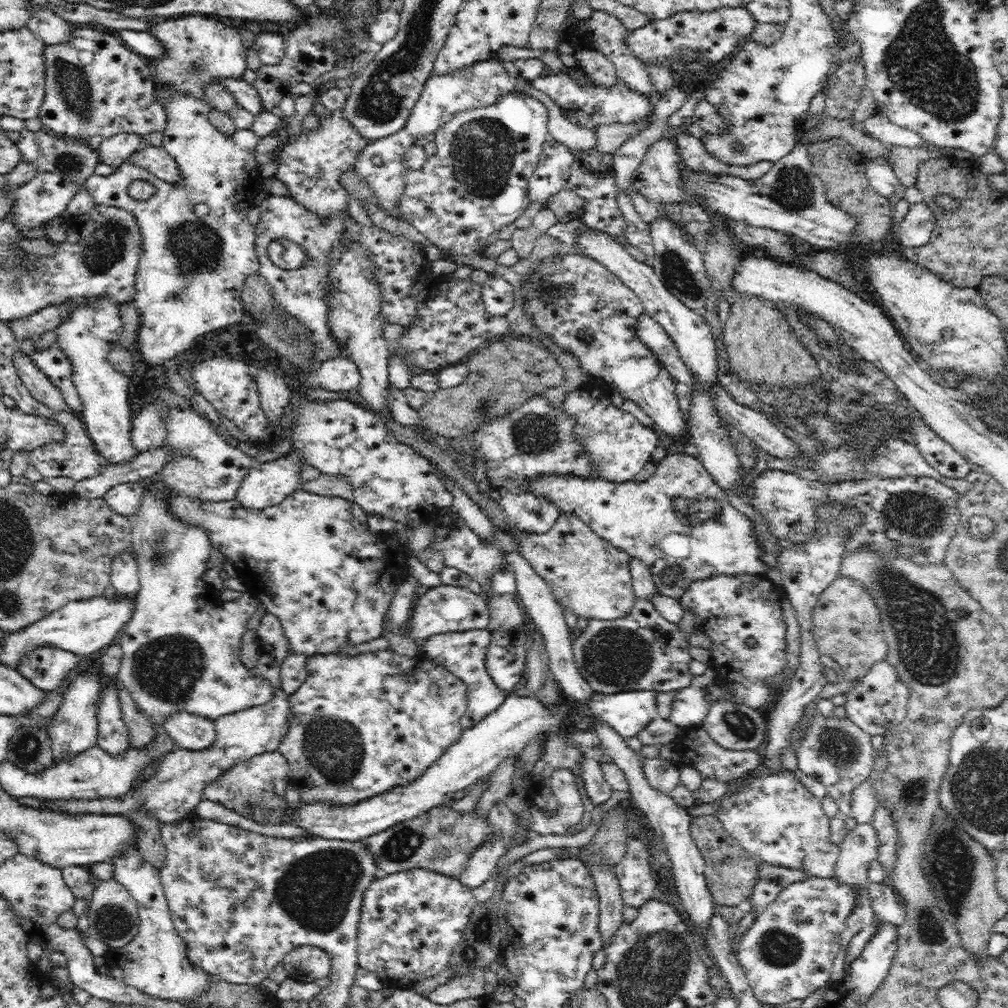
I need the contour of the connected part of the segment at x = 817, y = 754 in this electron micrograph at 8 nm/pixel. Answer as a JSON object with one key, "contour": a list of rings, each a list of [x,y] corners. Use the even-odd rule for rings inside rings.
{"contour":[[[816,711],[812,724],[802,738],[799,729],[792,730],[791,743],[796,743],[797,768],[805,775],[815,778],[826,787],[830,797],[838,805],[838,812],[830,820],[830,839],[832,843],[839,845],[843,836],[848,832],[844,827],[844,820],[851,818],[851,798],[853,791],[863,784],[873,774],[874,750],[871,744],[873,738],[868,732],[864,732],[852,720],[846,716],[838,718],[822,716]]]}

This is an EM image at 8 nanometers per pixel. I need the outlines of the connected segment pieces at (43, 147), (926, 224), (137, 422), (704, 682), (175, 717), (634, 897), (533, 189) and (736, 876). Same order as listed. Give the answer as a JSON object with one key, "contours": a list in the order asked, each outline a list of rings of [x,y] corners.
{"contours":[[[[26,127],[20,131],[20,137],[16,146],[20,149],[22,161],[36,165],[38,171],[58,173],[62,179],[74,181],[80,186],[95,173],[97,164],[102,162],[99,151],[90,148],[86,141],[79,138],[68,138],[42,129],[31,132]]],[[[924,201],[911,204],[909,211],[899,224],[896,245],[906,248],[922,247],[930,241],[934,228],[933,210]]],[[[155,401],[146,405],[131,421],[131,439],[138,453],[163,446],[167,430],[164,417],[167,415],[167,404]]],[[[708,665],[702,675],[693,675],[691,685],[674,695],[669,721],[680,730],[701,725],[712,701],[706,701],[704,688],[716,683],[716,671]]],[[[174,712],[166,718],[162,728],[176,743],[177,749],[204,750],[216,742],[215,722],[190,712]]],[[[631,837],[626,848],[623,860],[612,869],[620,883],[623,903],[638,910],[644,902],[656,899],[654,892],[659,890],[660,877],[648,861],[648,843]]],[[[548,139],[543,144],[538,166],[529,178],[530,204],[539,202],[545,204],[543,208],[546,208],[547,200],[567,186],[572,162],[574,162],[574,155],[566,145]]],[[[716,814],[692,818],[689,829],[691,837],[698,845],[698,849],[700,849],[700,853],[705,860],[707,887],[716,906],[744,906],[759,879],[760,861],[758,858],[752,857],[750,853],[742,849],[739,842],[728,834]]]]}

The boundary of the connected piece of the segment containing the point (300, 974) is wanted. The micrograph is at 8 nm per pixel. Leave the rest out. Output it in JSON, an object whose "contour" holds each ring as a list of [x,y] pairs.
{"contour":[[[312,944],[294,948],[283,958],[282,964],[288,971],[287,976],[298,982],[312,982],[329,976],[332,966],[327,952]]]}

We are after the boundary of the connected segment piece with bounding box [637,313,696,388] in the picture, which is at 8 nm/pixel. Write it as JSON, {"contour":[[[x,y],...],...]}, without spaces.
{"contour":[[[643,313],[637,320],[637,337],[656,354],[677,383],[683,383],[692,388],[696,381],[695,375],[688,365],[682,362],[674,341],[657,320]]]}

